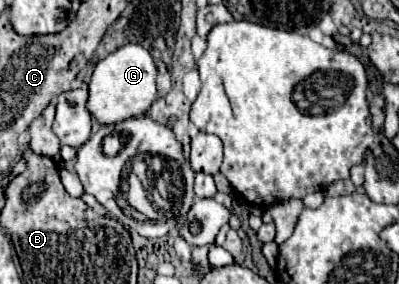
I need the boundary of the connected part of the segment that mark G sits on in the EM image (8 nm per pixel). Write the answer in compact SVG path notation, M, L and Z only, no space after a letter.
M128 43L106 59L98 61L90 79L90 97L88 97L88 111L96 117L98 123L118 123L126 117L144 115L156 99L156 65L152 55L142 47Z

